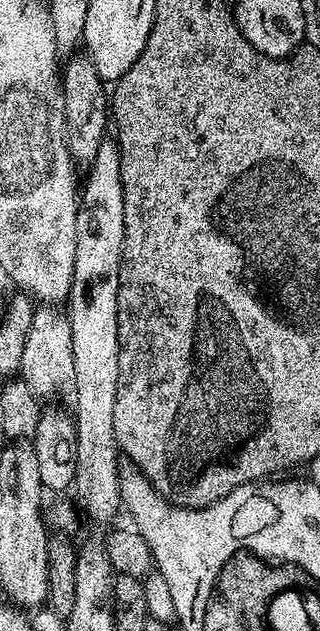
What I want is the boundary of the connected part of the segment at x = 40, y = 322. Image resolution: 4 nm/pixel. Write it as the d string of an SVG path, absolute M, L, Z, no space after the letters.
M39 307L33 315L33 327L25 339L25 351L21 355L18 376L31 388L36 397L67 397L75 395L75 372L73 371L73 335L66 312L59 307Z

